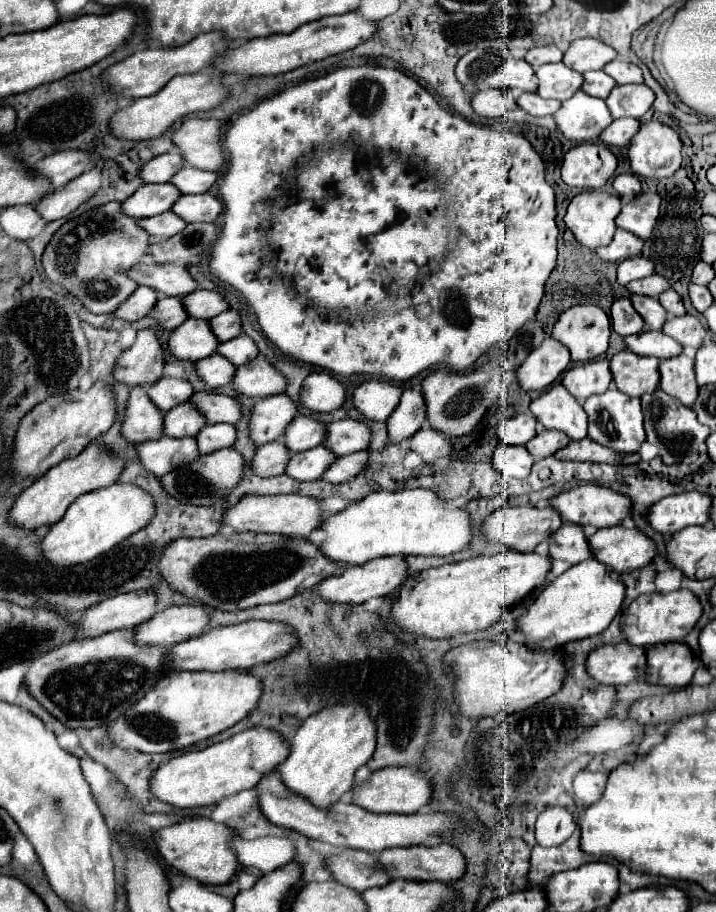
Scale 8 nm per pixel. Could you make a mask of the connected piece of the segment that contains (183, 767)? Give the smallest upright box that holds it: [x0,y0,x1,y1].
[150,728,288,808]

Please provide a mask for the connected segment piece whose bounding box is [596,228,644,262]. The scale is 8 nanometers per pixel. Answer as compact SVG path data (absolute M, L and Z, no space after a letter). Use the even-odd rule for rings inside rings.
M618 228L612 242L608 246L596 248L596 254L606 262L622 262L626 258L634 258L642 252L644 242L638 236L632 236L630 232Z

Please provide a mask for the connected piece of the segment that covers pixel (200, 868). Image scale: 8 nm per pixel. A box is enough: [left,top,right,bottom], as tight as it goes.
[152,816,238,884]

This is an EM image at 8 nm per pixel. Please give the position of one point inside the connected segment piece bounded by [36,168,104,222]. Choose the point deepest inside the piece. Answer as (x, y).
(59, 204)

